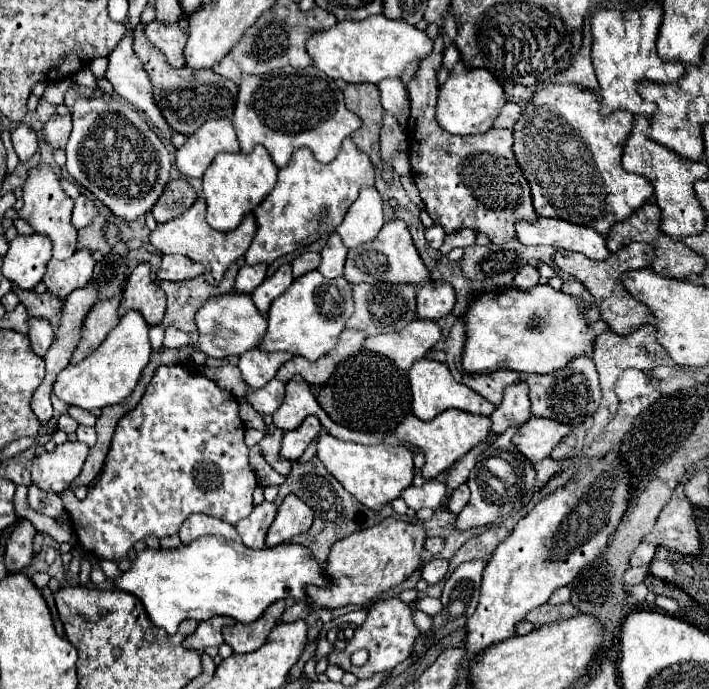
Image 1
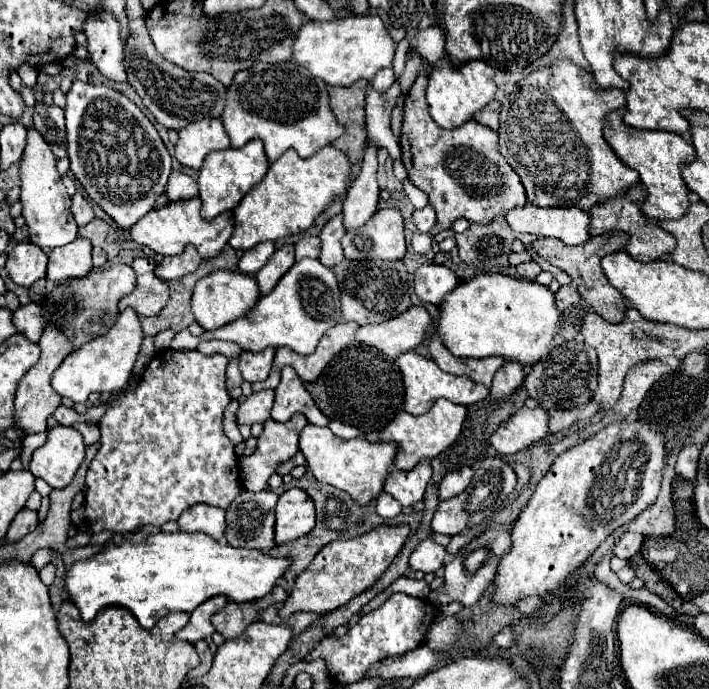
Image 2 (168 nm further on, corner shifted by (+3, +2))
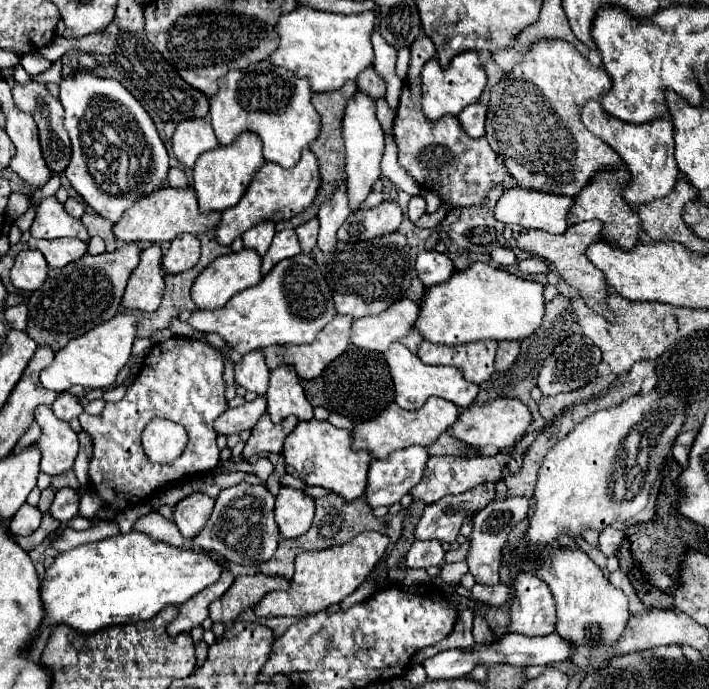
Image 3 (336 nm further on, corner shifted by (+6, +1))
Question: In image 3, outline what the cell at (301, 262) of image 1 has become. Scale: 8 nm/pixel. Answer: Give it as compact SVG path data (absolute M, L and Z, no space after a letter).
M311 218L309 222L305 222L297 228L297 236L299 236L299 242L301 242L303 254L311 254L313 246L317 244L317 232L319 232L317 218Z

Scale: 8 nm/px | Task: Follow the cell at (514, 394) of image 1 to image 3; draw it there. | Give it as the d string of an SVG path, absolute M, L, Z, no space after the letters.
M497 342L497 354L495 354L495 368L497 372L505 372L519 354L519 342Z

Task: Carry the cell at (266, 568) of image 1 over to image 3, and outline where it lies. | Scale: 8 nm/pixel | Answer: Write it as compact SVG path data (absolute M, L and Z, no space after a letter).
M127 532L107 540L81 544L55 558L41 580L43 622L29 638L27 648L41 638L45 628L65 624L81 634L93 634L105 626L135 624L153 618L163 606L181 606L191 596L221 576L221 566L197 548L175 548L151 540L141 532Z

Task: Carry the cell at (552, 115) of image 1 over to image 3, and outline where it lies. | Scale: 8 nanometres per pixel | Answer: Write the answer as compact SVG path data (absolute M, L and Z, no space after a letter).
M543 38L529 46L521 62L491 88L485 138L489 140L491 148L499 156L503 156L507 172L517 180L521 188L575 196L601 168L621 166L619 154L609 148L601 138L591 134L579 120L579 108L587 100L597 100L603 92L609 90L609 86L611 78L607 76L607 72L593 66L585 56L575 50L573 44Z

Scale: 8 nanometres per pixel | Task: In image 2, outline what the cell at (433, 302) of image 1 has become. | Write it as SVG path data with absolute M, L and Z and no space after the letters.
M426 263L416 271L414 291L422 303L442 305L444 297L458 285L458 279L452 269L444 265Z

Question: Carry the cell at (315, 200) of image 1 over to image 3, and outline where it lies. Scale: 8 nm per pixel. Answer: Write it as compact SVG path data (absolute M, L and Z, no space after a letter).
M309 148L303 150L301 160L297 162L297 166L285 170L281 166L277 166L275 162L265 162L257 174L253 174L251 184L247 186L243 198L239 200L237 206L227 208L221 212L221 222L217 224L215 230L215 240L223 246L231 246L231 242L235 238L239 238L245 230L249 230L251 226L255 226L261 220L287 220L299 212L303 212L315 198L315 192L319 188L319 166L317 166L317 158L313 156L313 152Z

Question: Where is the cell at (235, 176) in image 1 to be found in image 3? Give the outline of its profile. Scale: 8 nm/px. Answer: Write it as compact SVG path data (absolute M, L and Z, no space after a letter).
M253 132L239 134L229 146L219 146L215 150L209 150L197 158L197 164L193 168L193 188L199 198L199 210L211 212L211 210L225 210L235 206L243 192L247 190L251 176L259 170L259 166L265 162L261 154L261 138Z

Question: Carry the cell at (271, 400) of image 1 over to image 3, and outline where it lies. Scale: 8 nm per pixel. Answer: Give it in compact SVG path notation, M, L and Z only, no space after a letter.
M257 398L253 402L245 402L243 406L239 408L227 408L215 422L213 422L213 428L217 430L217 434L225 434L225 436L231 436L231 434L239 434L243 430L251 430L257 420L261 418L261 414L267 410L267 402L265 398Z

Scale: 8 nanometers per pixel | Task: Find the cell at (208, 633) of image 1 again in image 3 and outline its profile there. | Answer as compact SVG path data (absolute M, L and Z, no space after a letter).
M225 570L225 574L221 574L221 578L213 586L201 590L201 594L195 594L193 598L189 598L189 602L185 602L185 606L179 606L177 618L167 624L167 634L177 636L181 632L189 632L195 626L199 626L209 616L209 610L207 610L209 604L213 600L221 598L227 592L227 588L233 584L233 580L235 580L235 574L231 570Z

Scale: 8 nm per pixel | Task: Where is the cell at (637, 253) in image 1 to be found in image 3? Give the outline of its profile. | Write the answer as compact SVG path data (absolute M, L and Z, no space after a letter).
M589 220L589 222L581 222L581 224L571 224L569 232L555 234L555 236L549 234L549 232L543 232L543 230L523 230L519 234L519 238L517 238L517 246L521 250L527 250L527 252L531 252L531 254L551 262L555 266L555 270L563 276L563 280L571 288L579 290L581 298L585 300L585 304L589 308L593 308L595 312L603 314L607 320L613 320L613 314L609 312L609 306L605 302L605 298L607 298L607 284L605 284L605 278L603 278L603 272L597 270L591 264L591 260L587 258L587 254L585 254L587 246L591 242L597 242L597 240L601 240L601 222Z

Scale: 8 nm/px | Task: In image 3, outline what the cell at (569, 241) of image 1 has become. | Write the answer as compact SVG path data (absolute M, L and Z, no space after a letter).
M511 186L511 188L505 188L501 198L497 200L495 218L503 224L519 224L525 230L539 228L539 230L547 230L549 234L563 234L569 228L569 222L567 222L565 216L569 212L571 204L573 204L573 198L569 198L569 196L541 194L541 192L535 192L535 190Z

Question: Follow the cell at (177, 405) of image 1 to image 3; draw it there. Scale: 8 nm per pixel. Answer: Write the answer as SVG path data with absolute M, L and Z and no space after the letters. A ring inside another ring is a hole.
M169 338L151 346L139 376L127 388L123 400L107 402L103 412L97 416L83 412L79 418L83 430L93 442L89 480L105 504L125 510L127 506L147 498L149 492L157 492L177 478L213 470L219 464L219 448L215 444L217 432L213 430L213 422L227 410L223 392L223 360L207 342L193 338ZM153 418L179 422L189 432L189 444L173 464L153 464L141 448L141 432Z

